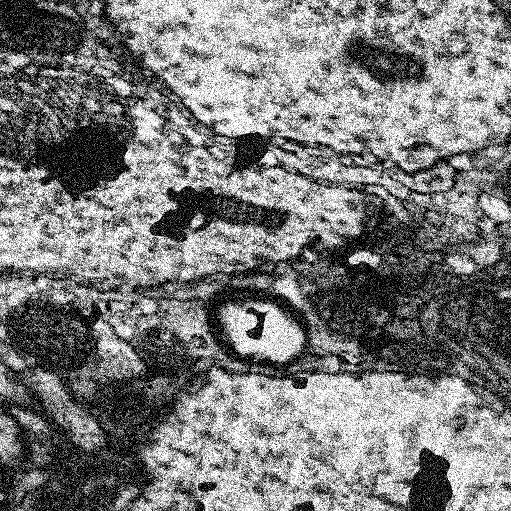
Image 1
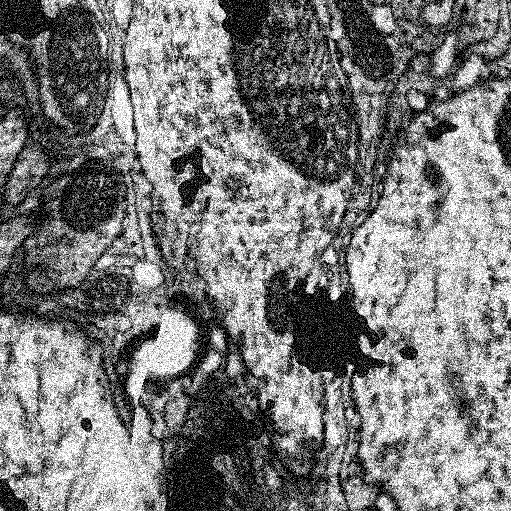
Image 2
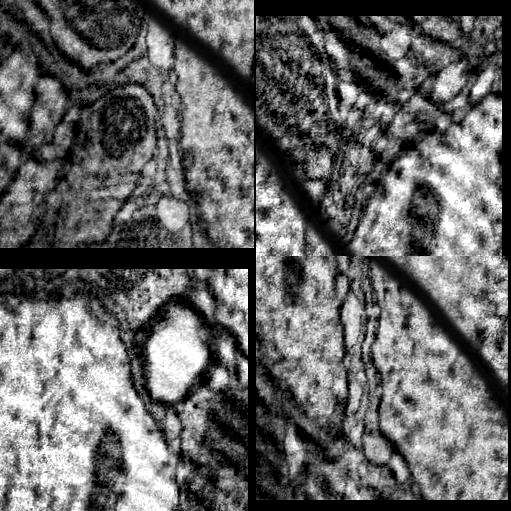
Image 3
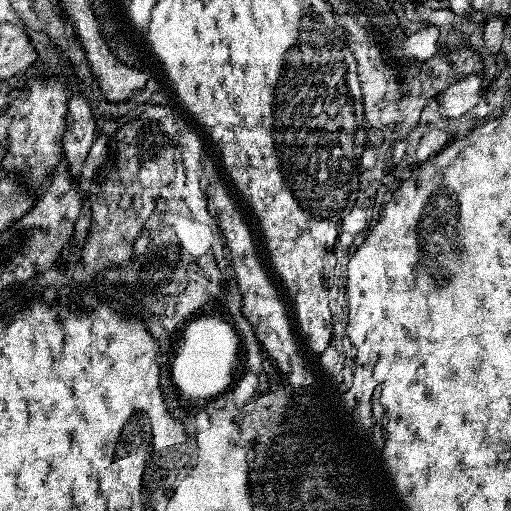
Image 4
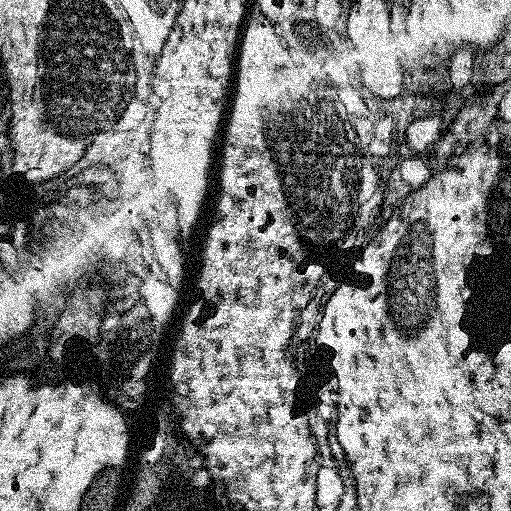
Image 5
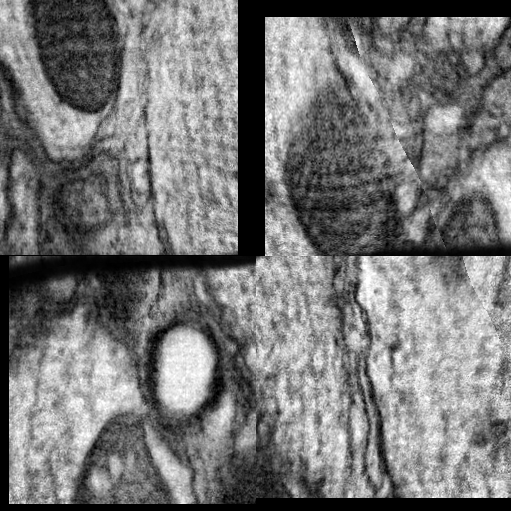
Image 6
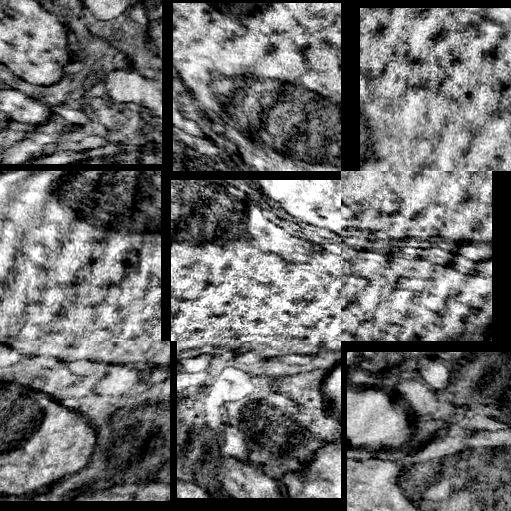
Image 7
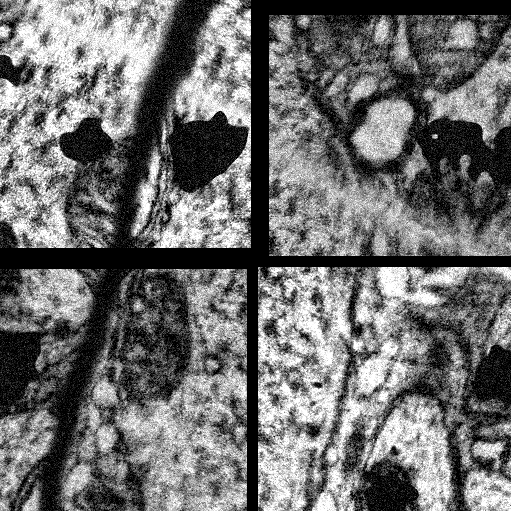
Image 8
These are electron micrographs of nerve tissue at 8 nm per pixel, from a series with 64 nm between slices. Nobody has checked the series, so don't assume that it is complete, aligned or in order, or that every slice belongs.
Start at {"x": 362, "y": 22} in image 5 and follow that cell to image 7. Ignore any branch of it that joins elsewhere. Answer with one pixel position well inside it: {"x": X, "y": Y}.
{"x": 20, "y": 107}

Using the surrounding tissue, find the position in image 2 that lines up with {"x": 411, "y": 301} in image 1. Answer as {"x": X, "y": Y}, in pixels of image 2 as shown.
{"x": 230, "y": 464}

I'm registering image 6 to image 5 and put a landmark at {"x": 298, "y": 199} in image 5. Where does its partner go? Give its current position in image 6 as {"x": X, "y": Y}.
{"x": 314, "y": 229}

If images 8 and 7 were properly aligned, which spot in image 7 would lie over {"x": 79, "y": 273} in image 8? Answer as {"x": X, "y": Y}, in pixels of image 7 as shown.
{"x": 243, "y": 76}

